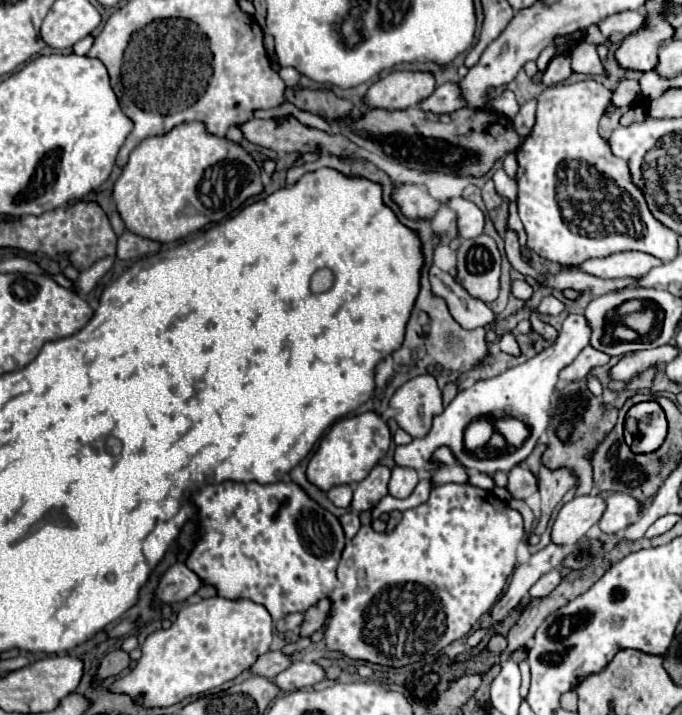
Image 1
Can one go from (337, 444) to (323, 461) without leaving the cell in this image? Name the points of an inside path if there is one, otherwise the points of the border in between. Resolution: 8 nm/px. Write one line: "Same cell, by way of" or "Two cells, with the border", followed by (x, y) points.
Same cell, by way of (323, 456)

